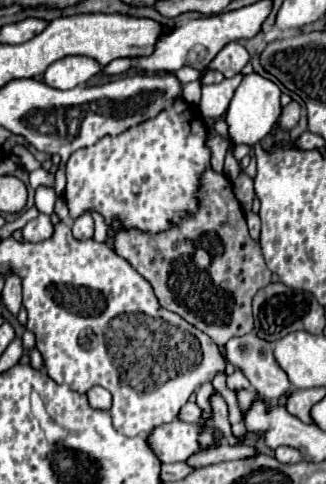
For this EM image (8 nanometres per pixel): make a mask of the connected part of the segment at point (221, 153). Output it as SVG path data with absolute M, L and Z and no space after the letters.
M210 131L210 137L208 137L208 143L206 143L212 151L212 169L222 173L224 169L224 157L226 157L226 151L228 151L228 143L214 131Z

